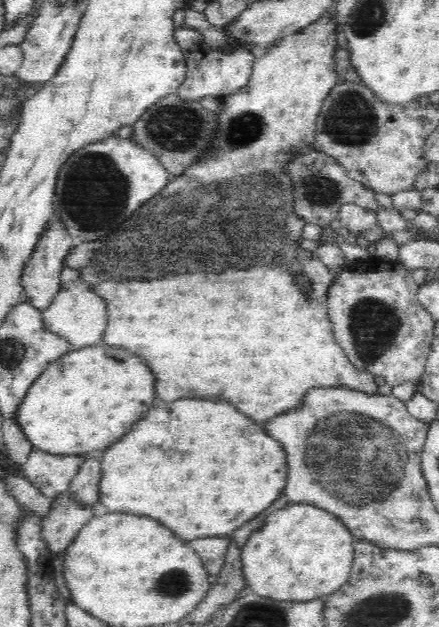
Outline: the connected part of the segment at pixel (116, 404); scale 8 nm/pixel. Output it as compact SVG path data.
M105 342L65 355L45 368L19 405L17 420L34 449L55 455L98 455L131 429L155 401L155 375L143 357Z

